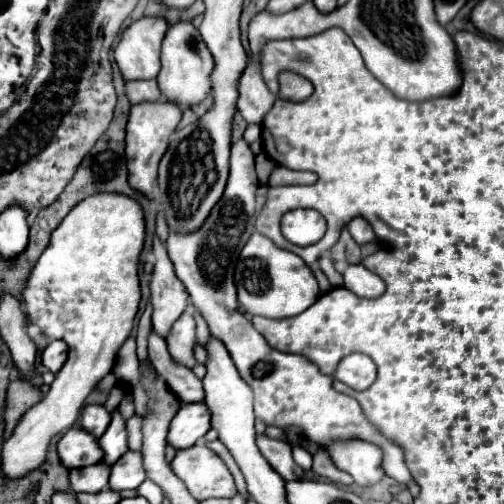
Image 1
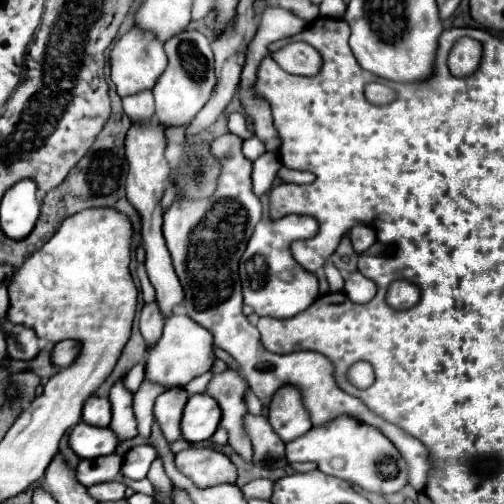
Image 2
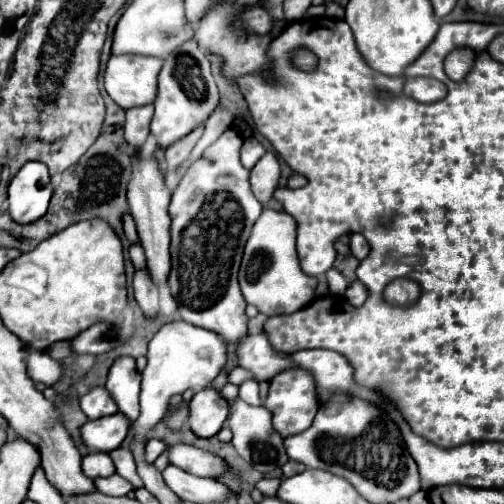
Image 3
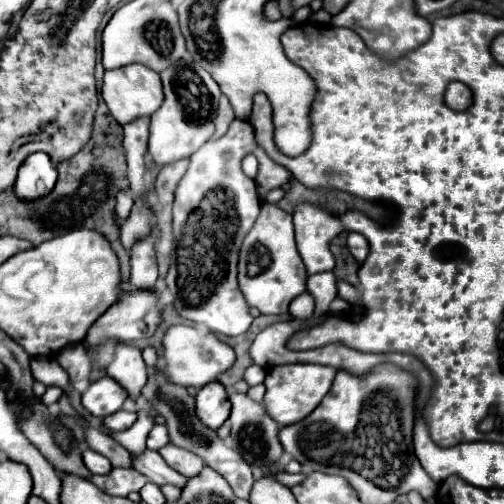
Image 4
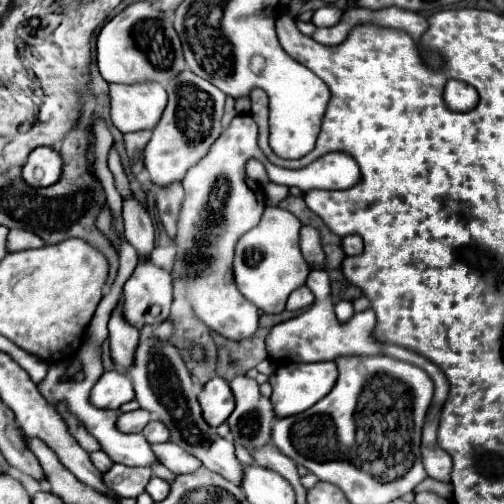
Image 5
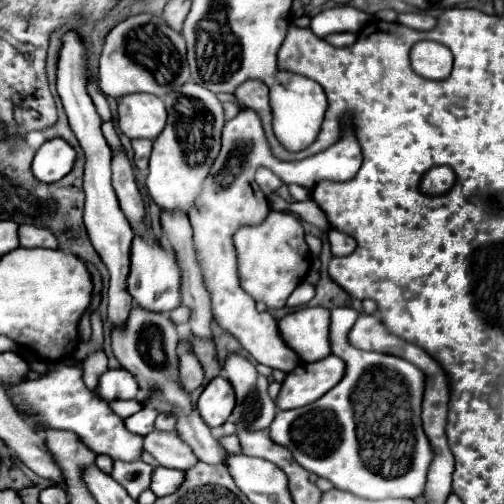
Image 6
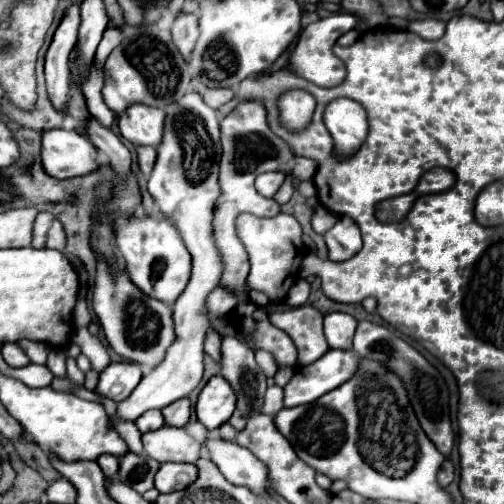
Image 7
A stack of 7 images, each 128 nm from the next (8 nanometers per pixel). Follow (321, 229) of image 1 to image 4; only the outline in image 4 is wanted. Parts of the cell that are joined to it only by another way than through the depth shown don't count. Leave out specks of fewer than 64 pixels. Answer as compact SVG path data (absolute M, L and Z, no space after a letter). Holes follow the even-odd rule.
M264 204L254 228L246 234L238 258L238 284L246 302L262 314L286 314L290 302L306 290L306 266L296 250L292 214Z

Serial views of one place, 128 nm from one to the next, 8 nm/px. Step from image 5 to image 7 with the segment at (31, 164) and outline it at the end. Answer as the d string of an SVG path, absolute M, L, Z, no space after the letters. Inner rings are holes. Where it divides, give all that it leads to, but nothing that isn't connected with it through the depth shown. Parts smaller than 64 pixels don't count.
M54 128L54 130L46 130L42 134L42 164L50 176L54 176L54 174L86 176L100 168L100 156L98 156L98 148L84 134L80 134L76 130Z

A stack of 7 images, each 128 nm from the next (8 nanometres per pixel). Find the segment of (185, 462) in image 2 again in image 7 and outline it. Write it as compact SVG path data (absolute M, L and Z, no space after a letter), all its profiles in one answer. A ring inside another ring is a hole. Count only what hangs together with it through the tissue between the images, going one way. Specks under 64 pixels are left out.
M164 426L142 434L142 446L148 456L158 462L196 462L202 454L202 444L184 428Z

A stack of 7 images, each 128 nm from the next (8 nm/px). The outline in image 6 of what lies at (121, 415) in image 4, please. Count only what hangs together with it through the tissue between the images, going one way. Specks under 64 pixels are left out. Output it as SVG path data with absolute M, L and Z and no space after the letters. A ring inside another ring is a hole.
M142 408L140 412L136 412L130 418L126 418L124 424L126 424L126 428L130 432L146 436L146 434L150 434L154 430L156 416L158 416L158 410L154 410L154 408Z

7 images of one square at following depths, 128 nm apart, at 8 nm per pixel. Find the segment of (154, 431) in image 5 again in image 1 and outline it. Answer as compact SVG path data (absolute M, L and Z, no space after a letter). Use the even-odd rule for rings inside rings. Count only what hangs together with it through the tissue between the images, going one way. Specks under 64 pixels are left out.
M128 450L114 466L110 474L110 488L116 492L122 490L136 490L146 478L144 464L142 464L142 452Z

